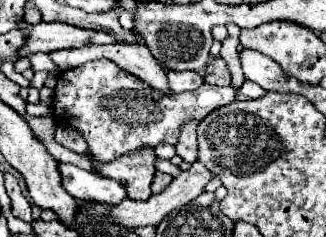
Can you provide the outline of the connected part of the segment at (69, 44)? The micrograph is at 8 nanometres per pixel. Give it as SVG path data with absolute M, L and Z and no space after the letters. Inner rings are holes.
M40 22L26 30L28 40L20 56L30 56L34 52L54 52L62 48L80 48L90 44L94 30L80 30L78 26L68 26L60 22Z

